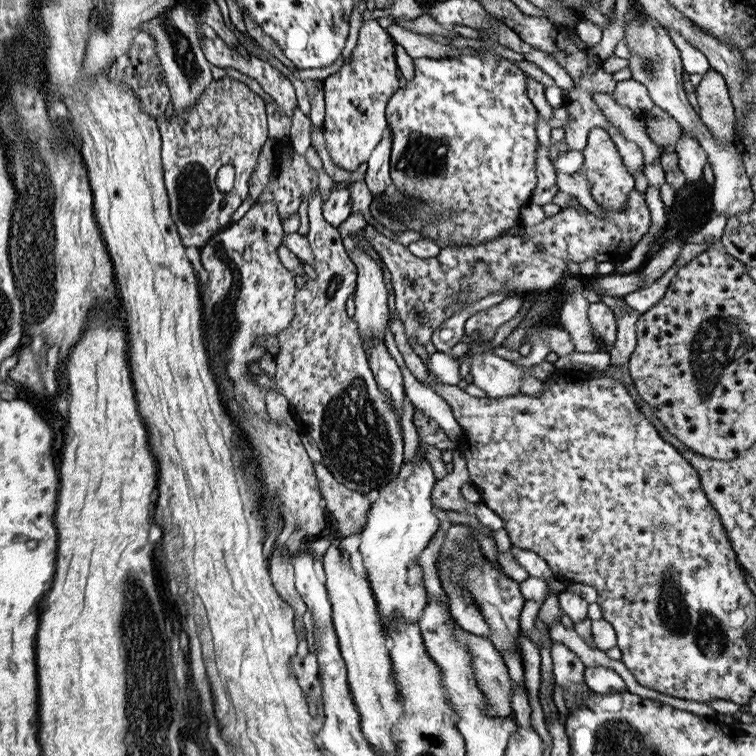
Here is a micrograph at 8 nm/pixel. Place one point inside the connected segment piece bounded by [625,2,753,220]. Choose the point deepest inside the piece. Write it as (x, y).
(655, 63)

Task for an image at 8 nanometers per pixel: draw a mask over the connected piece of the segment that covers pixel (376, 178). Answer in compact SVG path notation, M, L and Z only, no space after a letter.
M387 136L383 138L383 142L379 142L379 150L375 150L367 162L367 170L365 170L365 184L369 188L369 192L373 196L381 194L385 186L391 184L391 176L389 176L389 158L391 158L391 144L393 138Z

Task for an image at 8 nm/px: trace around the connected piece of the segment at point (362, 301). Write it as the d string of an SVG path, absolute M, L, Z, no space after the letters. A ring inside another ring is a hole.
M345 236L343 246L349 252L349 258L353 258L353 264L357 268L357 288L355 288L355 294L353 294L353 302L355 302L353 320L357 324L357 328L359 328L359 338L361 338L361 342L365 346L367 356L369 356L371 348L375 344L383 344L385 328L389 328L389 324L391 324L389 306L387 306L387 288L383 284L383 270L379 268L379 264L375 264L365 252L361 252L351 238L353 236Z

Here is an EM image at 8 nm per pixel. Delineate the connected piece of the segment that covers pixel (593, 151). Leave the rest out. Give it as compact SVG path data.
M595 128L591 132L591 138L587 138L587 148L583 150L583 154L585 154L585 164L579 168L579 172L587 174L587 178L591 182L593 202L605 210L623 210L625 196L635 188L635 178L623 164L619 152L617 152L615 144L611 142L611 138L607 136L607 132Z

